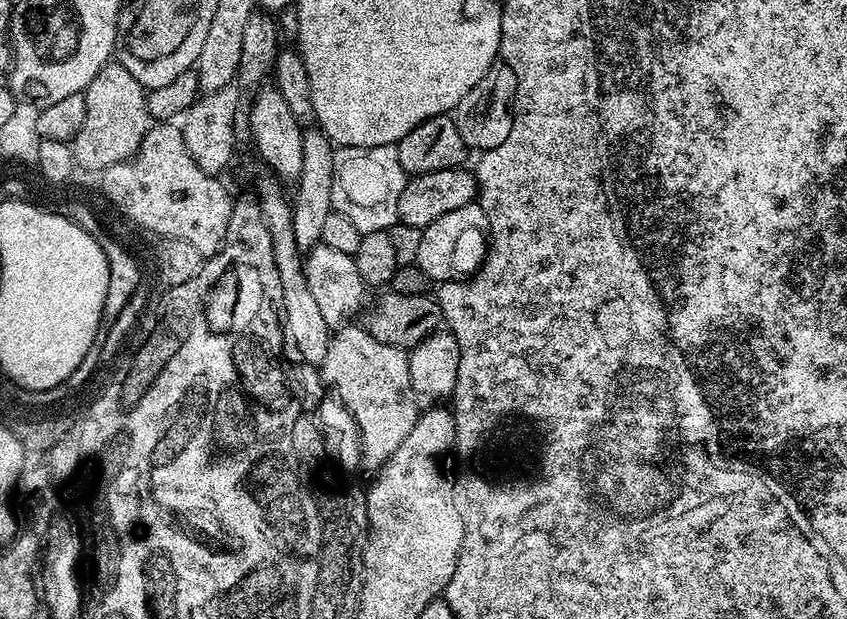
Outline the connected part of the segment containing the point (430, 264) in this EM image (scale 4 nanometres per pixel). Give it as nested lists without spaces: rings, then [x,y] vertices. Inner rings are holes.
[[[479,202],[458,206],[442,218],[434,218],[422,229],[422,242],[418,246],[416,267],[428,275],[429,281],[462,280],[472,275],[480,267],[486,251],[486,229],[490,217]]]

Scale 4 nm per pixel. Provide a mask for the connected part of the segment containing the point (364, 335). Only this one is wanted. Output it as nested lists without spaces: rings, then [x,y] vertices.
[[[344,326],[328,341],[326,358],[319,365],[320,376],[333,388],[337,400],[353,416],[360,431],[360,462],[365,473],[375,474],[402,446],[406,434],[414,430],[418,415],[416,395],[410,386],[408,352],[386,346],[368,333],[367,327]]]

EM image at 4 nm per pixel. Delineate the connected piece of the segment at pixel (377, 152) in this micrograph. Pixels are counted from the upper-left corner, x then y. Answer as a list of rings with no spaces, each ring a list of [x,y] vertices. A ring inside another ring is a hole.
[[[395,144],[386,146],[337,147],[333,151],[332,207],[346,214],[358,230],[365,232],[387,232],[398,222],[398,198],[406,183],[406,173],[398,162]]]

